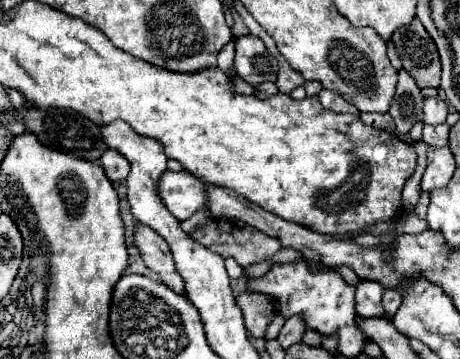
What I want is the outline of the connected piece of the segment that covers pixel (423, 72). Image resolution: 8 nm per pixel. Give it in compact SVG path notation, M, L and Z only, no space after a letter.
M416 19L412 25L398 29L392 37L404 69L420 89L440 87L440 57L424 25Z

